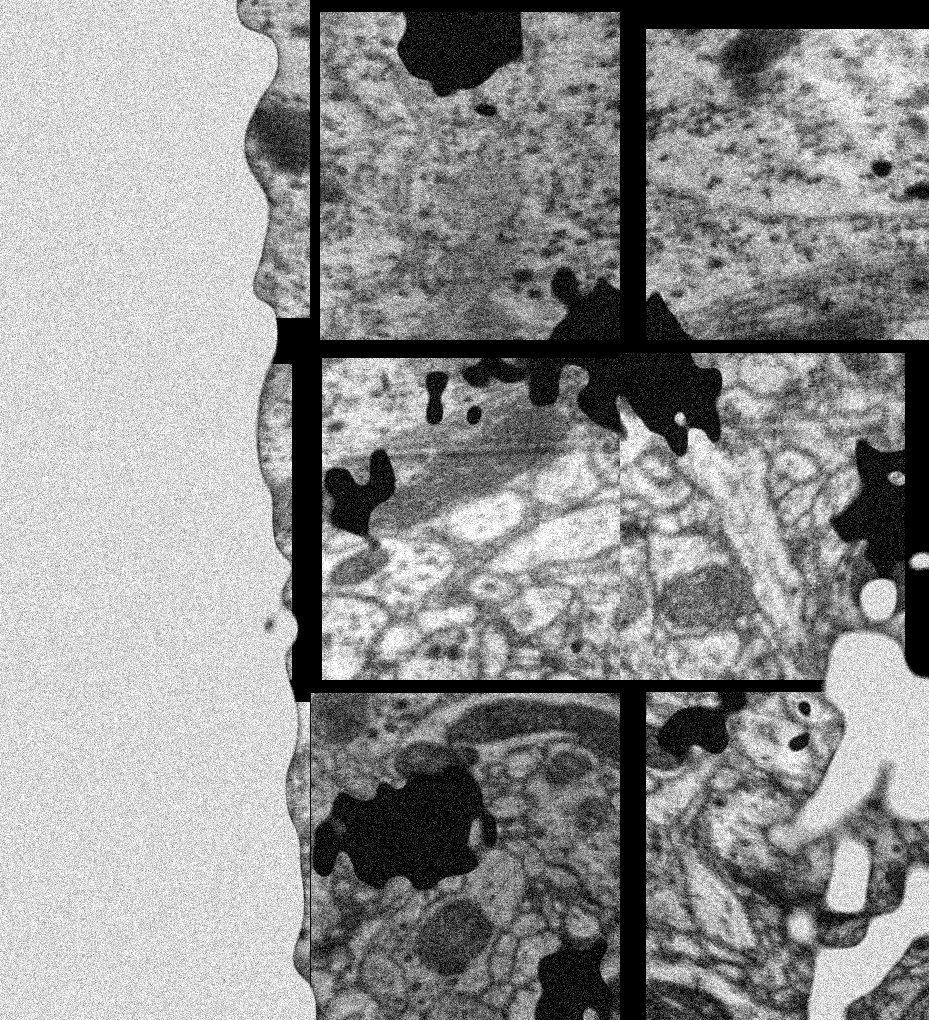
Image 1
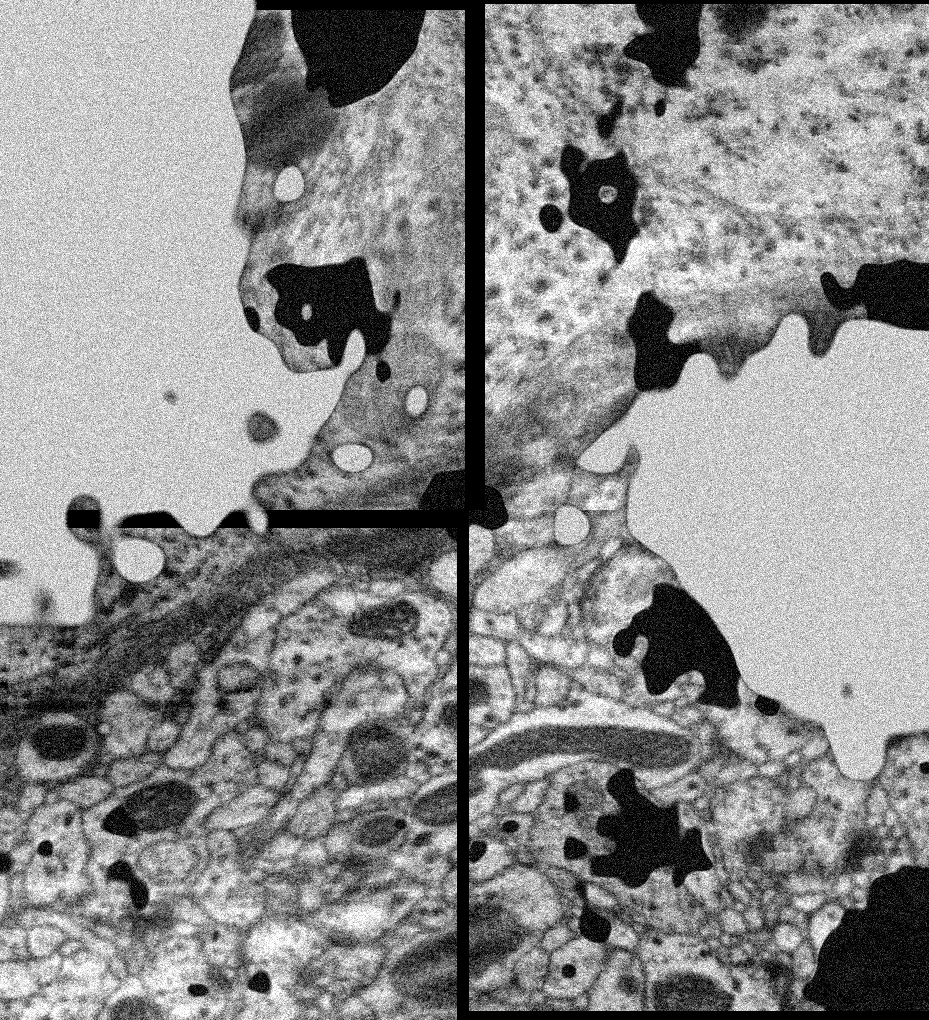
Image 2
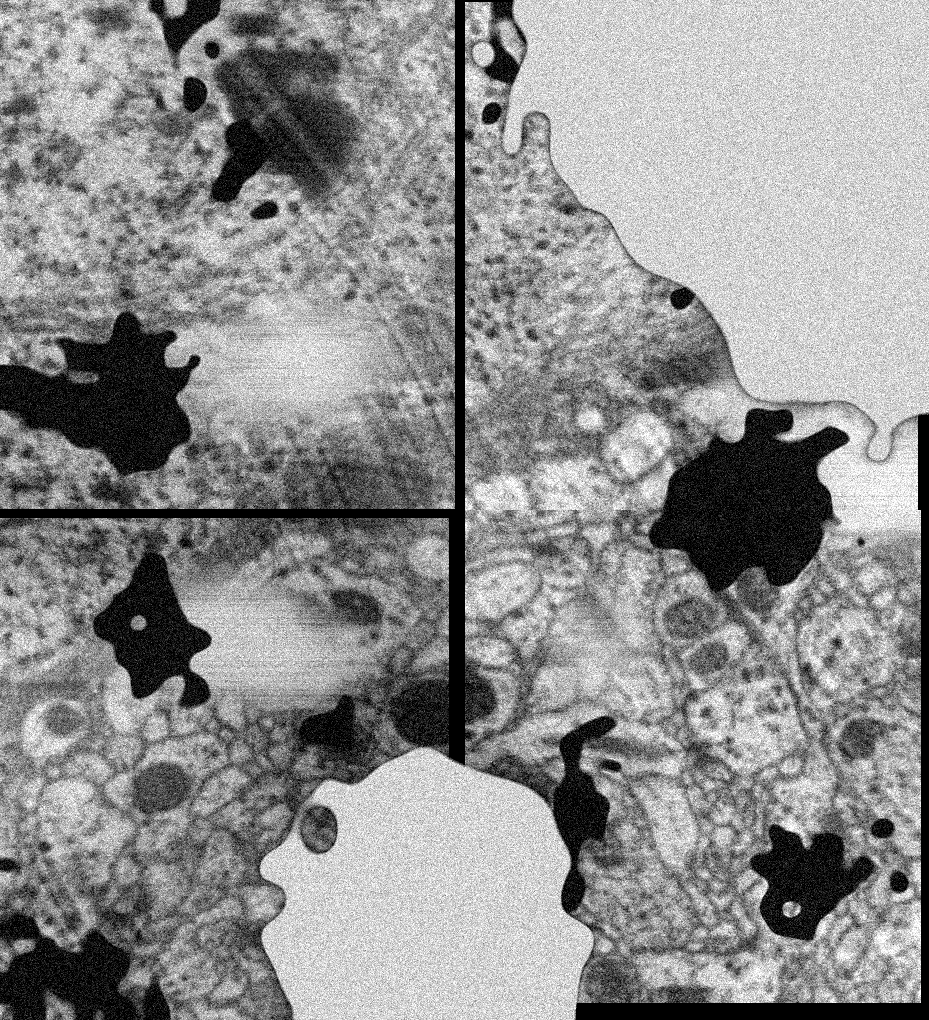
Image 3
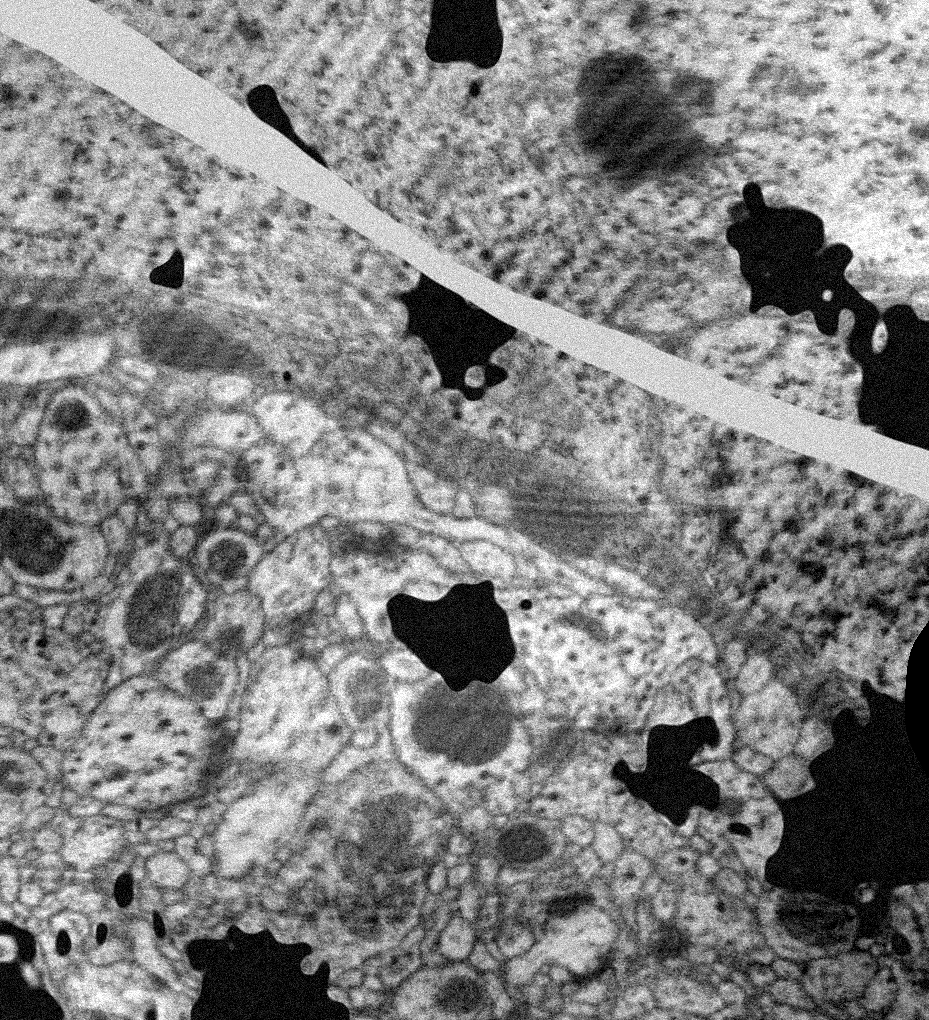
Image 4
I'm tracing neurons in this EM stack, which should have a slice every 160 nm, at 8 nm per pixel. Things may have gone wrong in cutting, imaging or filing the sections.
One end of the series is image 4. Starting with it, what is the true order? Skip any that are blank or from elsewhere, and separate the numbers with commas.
4, 3, 2, 1

